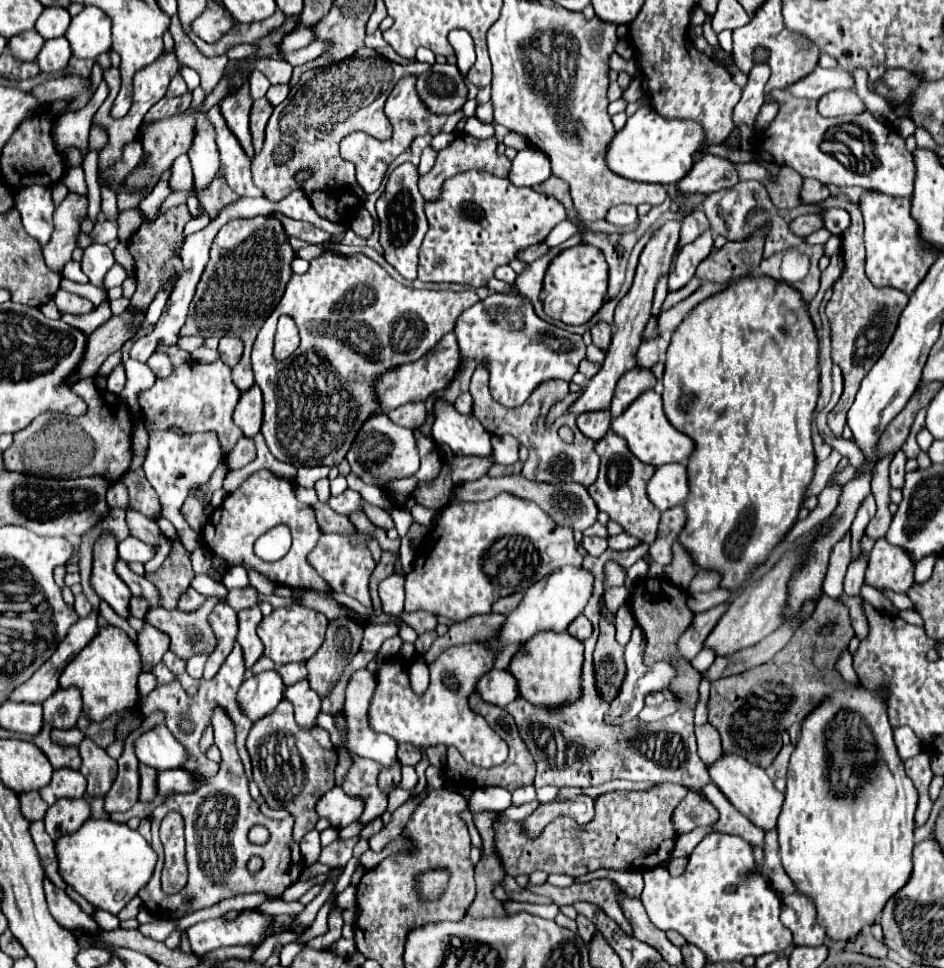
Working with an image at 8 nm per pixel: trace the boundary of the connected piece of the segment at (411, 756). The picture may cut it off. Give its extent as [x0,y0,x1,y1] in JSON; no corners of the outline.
[399,744,421,766]

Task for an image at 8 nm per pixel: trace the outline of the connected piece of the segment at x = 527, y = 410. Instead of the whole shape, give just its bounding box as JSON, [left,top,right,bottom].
[471,366,599,486]

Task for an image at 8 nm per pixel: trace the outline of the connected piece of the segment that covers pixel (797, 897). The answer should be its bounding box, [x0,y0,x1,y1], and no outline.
[781,892,825,948]

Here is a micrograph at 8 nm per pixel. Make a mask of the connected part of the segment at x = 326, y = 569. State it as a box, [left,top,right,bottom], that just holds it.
[307,532,375,610]

